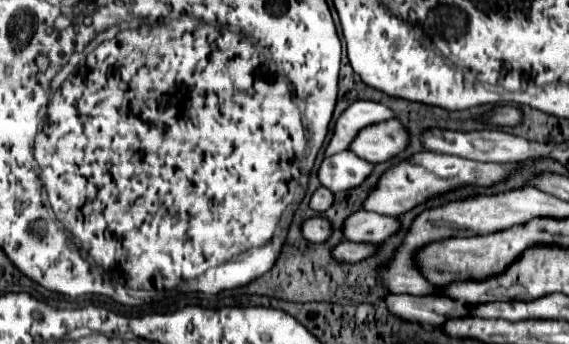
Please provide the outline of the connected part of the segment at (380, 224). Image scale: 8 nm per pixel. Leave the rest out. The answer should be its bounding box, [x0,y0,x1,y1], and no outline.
[343,210,401,242]

